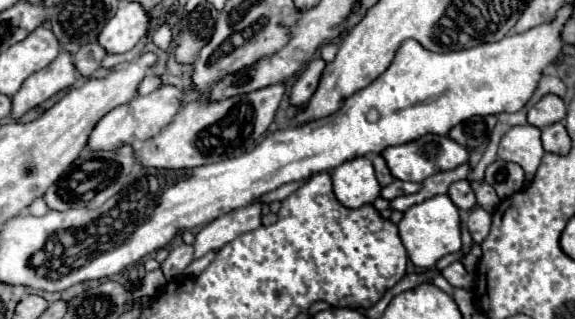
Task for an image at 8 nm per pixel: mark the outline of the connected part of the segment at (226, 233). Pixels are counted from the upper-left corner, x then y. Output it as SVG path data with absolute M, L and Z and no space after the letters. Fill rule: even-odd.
M261 203L247 205L243 209L231 211L207 227L203 227L195 237L195 259L203 257L207 251L219 251L225 243L233 241L241 233L253 231L261 225Z

